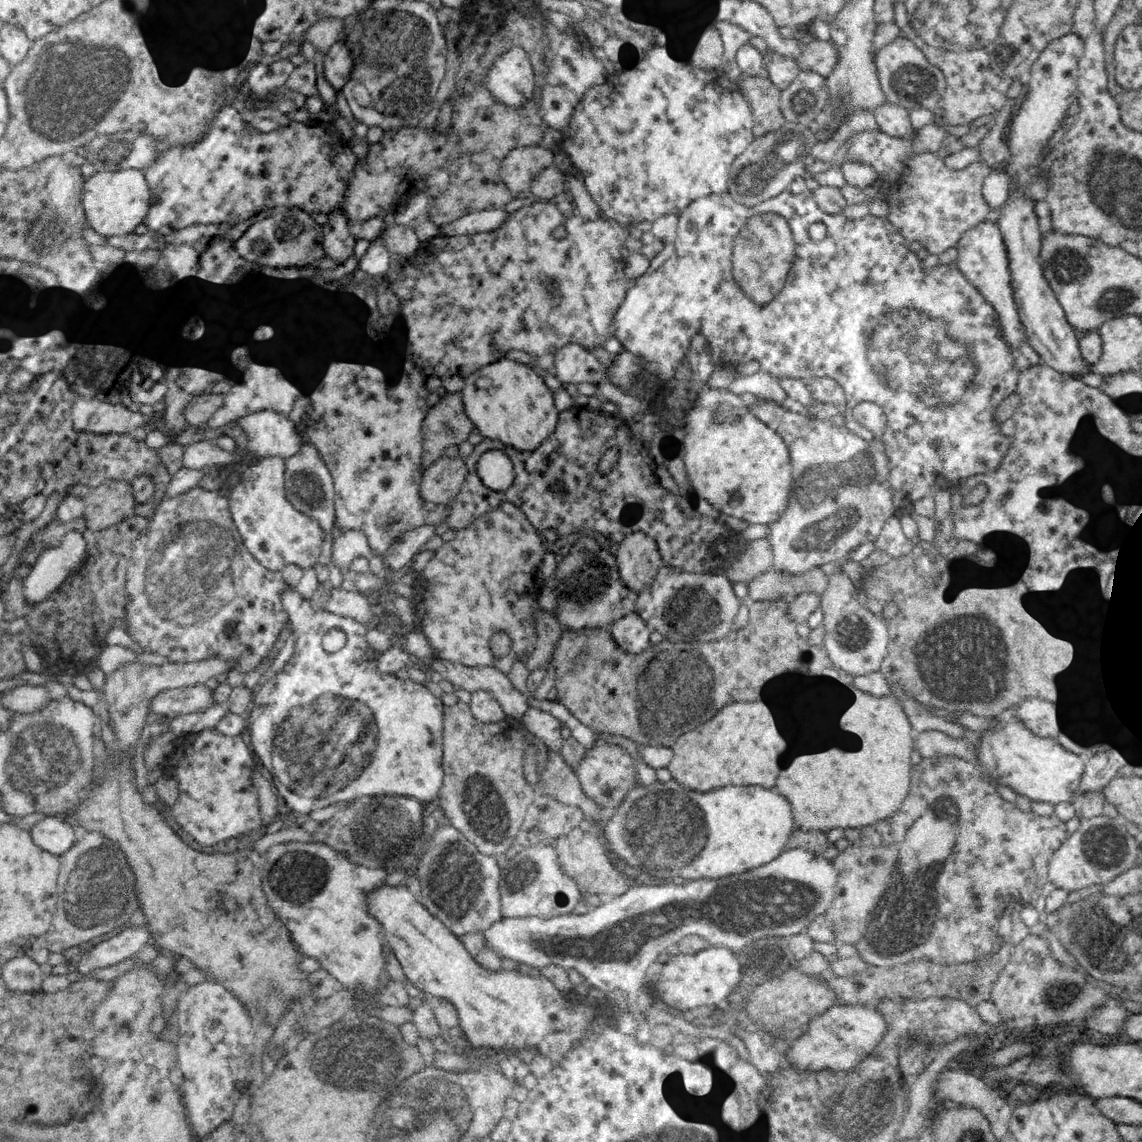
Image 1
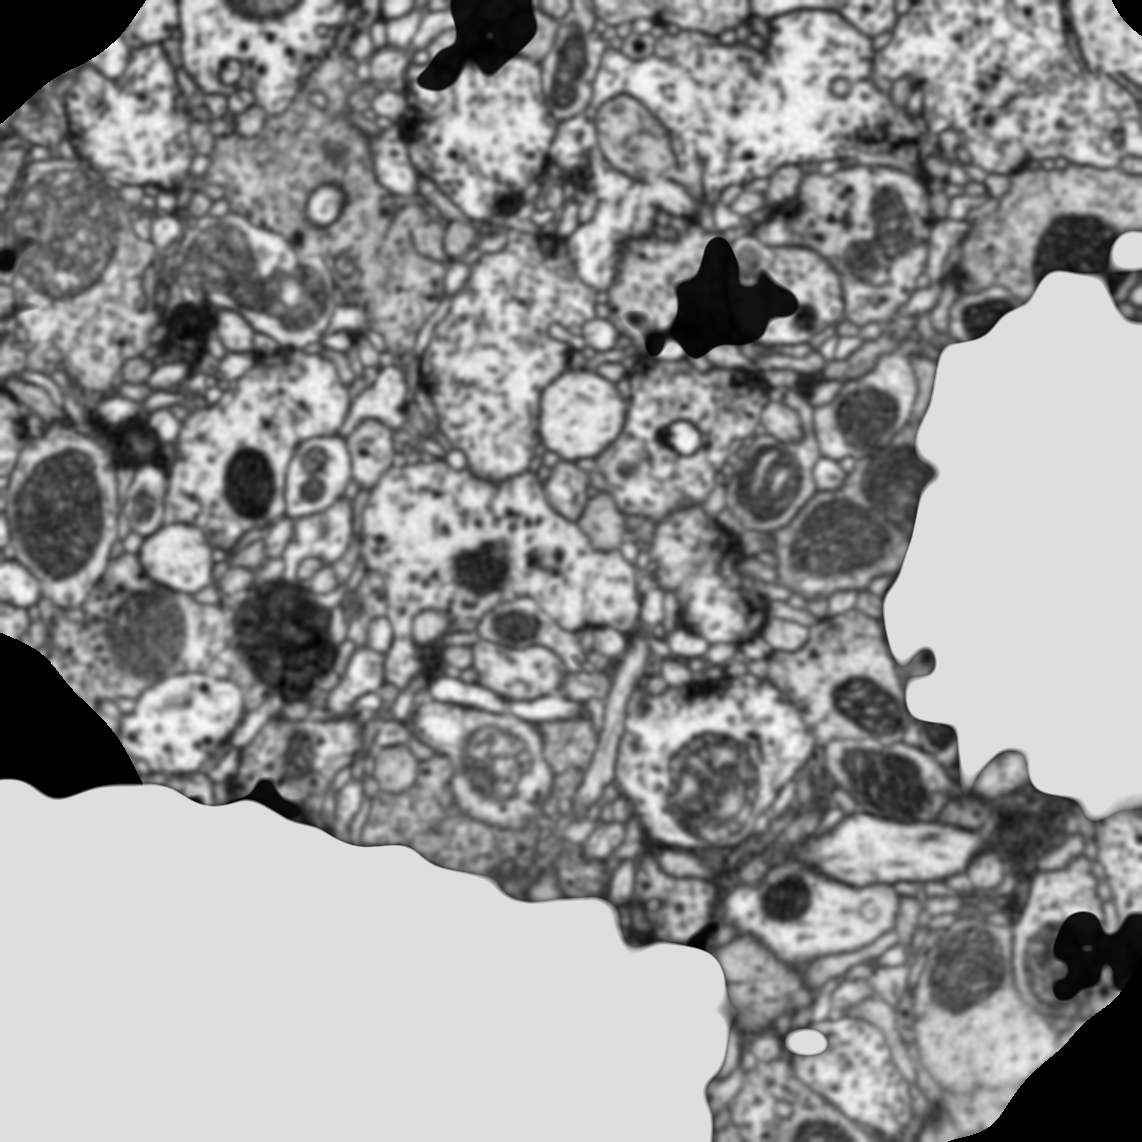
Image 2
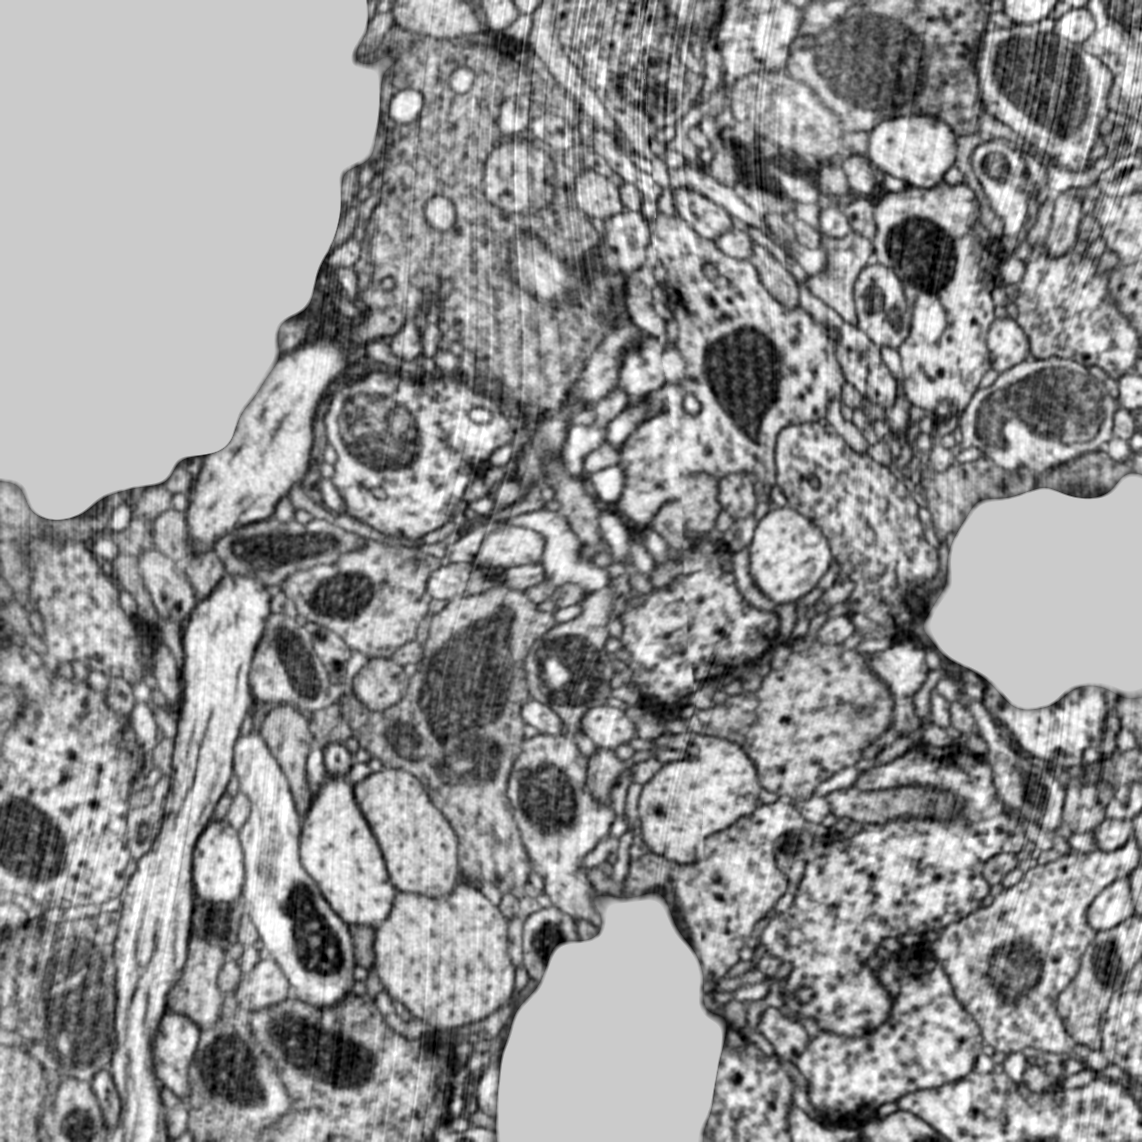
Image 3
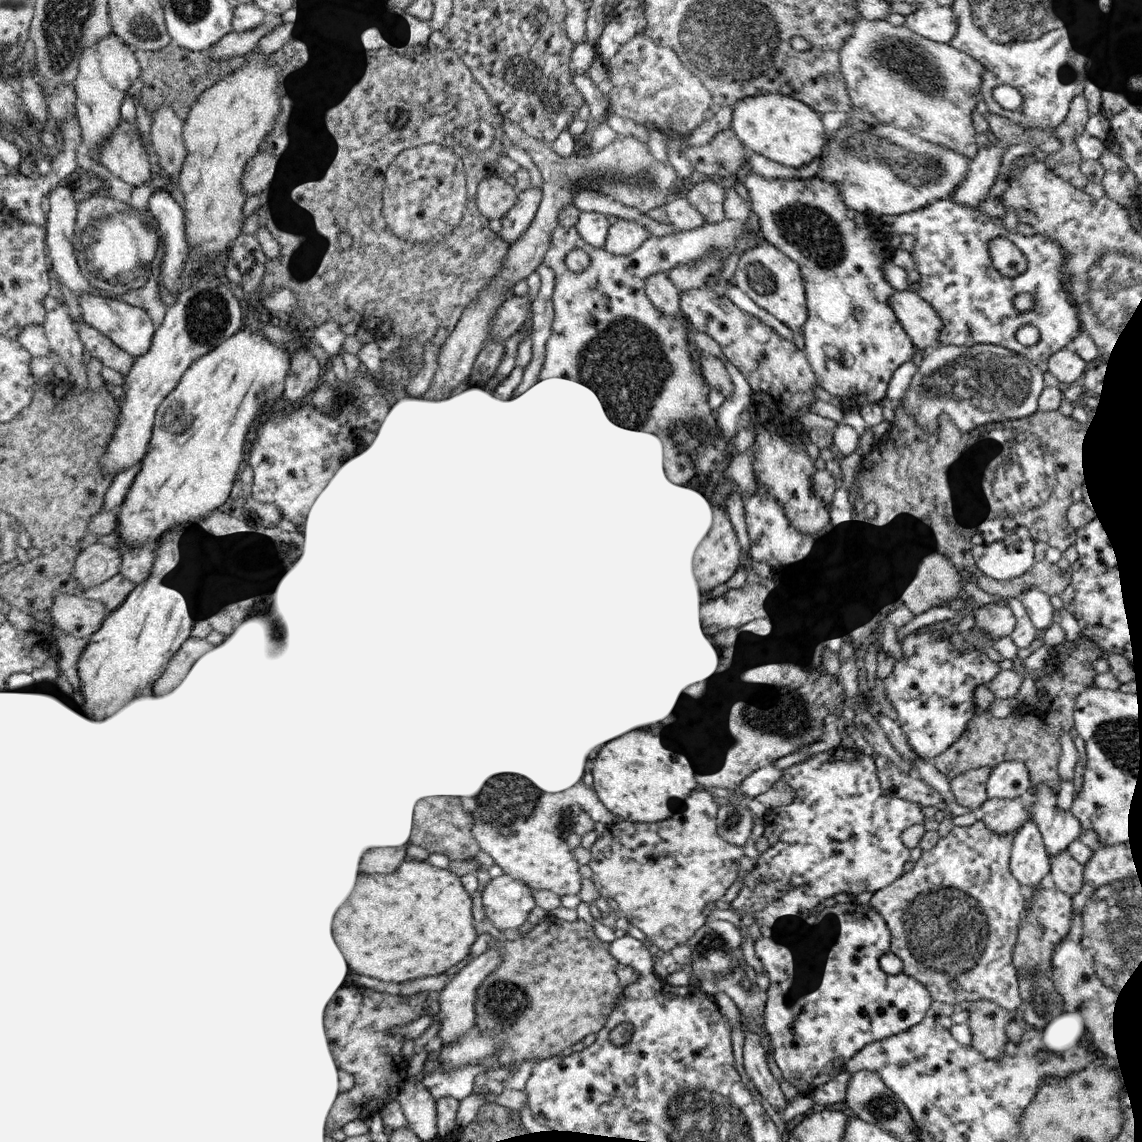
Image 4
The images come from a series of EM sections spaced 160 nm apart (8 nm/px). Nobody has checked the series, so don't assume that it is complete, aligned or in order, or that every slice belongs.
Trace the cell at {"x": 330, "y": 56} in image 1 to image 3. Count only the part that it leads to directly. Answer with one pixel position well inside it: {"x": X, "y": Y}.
{"x": 1008, "y": 346}

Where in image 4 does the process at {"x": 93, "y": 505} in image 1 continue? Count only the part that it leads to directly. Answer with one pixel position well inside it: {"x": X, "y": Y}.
{"x": 495, "y": 198}

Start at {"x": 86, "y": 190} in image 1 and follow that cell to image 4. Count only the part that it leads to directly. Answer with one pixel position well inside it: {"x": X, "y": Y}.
{"x": 785, "y": 130}

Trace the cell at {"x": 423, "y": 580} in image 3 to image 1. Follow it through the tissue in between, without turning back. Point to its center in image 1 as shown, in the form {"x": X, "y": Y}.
{"x": 484, "y": 793}

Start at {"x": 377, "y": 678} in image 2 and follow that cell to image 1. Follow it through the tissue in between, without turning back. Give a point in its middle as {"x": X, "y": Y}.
{"x": 90, "y": 414}

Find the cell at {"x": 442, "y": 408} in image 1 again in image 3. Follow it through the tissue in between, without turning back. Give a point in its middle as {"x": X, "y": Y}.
{"x": 737, "y": 495}

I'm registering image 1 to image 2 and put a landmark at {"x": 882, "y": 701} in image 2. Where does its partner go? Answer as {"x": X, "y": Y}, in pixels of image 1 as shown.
{"x": 503, "y": 815}

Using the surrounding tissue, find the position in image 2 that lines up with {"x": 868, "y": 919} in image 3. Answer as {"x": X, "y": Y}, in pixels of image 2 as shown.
{"x": 745, "y": 100}

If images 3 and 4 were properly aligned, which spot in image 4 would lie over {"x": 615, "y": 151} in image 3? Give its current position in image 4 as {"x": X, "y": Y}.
{"x": 514, "y": 146}

